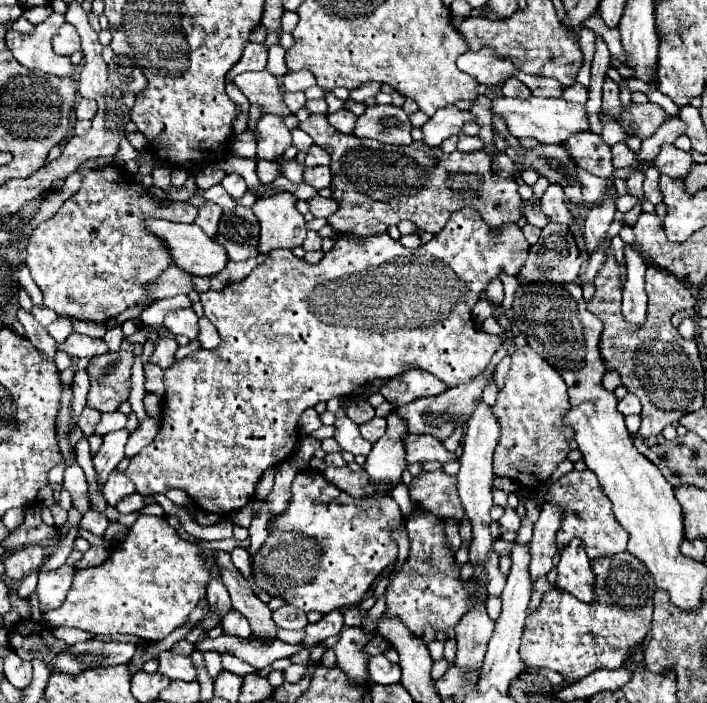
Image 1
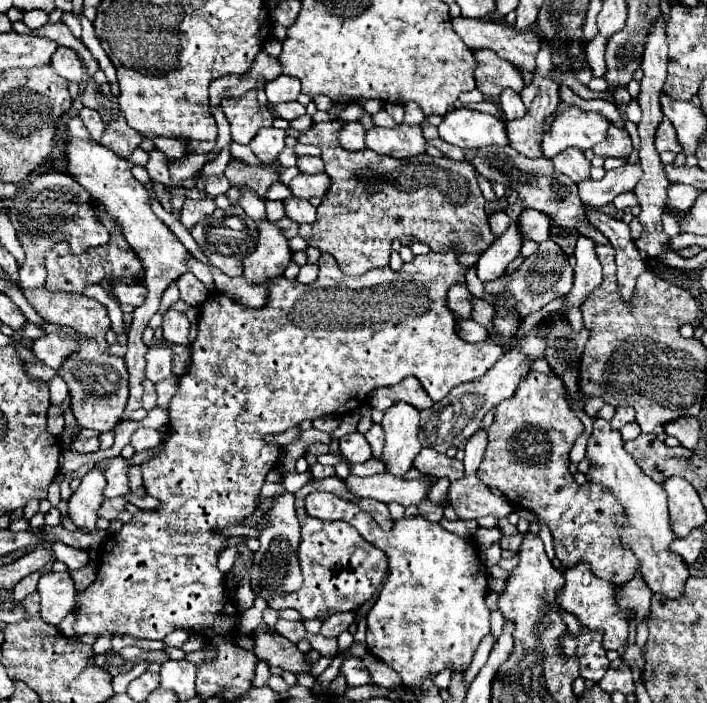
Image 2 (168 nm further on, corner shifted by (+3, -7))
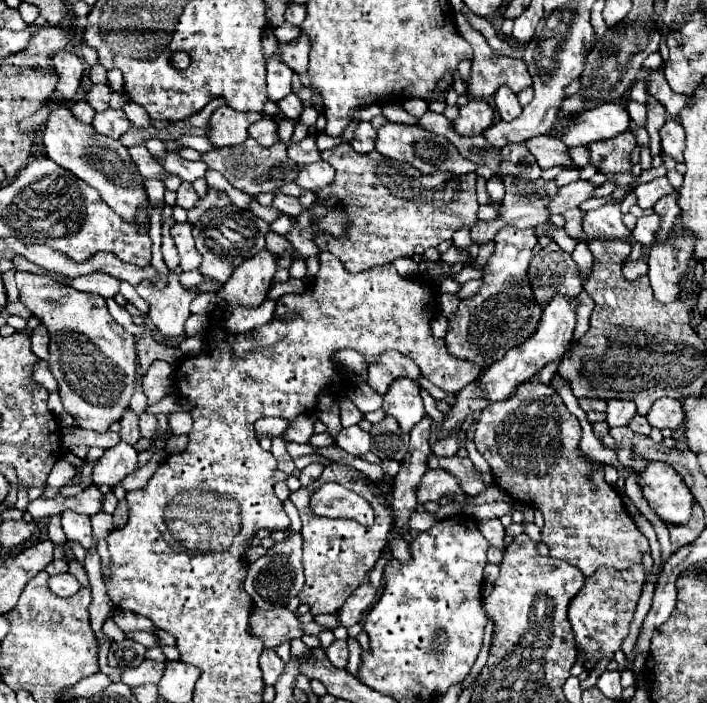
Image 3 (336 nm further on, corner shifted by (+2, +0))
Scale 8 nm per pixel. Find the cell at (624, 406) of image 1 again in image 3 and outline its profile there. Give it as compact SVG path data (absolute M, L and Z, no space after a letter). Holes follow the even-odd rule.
M609 399L607 401L607 423L609 427L629 425L635 415L635 403L623 399Z

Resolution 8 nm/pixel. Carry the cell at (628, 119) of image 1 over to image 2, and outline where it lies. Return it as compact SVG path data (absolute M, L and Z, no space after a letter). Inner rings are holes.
M664 118L664 122L656 130L656 150L658 152L674 152L680 154L680 144L676 142L676 130L672 130L672 124Z

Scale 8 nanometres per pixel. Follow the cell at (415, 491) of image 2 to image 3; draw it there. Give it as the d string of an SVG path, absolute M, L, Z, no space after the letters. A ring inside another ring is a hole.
M427 469L419 487L415 489L415 495L421 505L427 501L439 501L443 495L455 501L463 501L467 497L465 493L461 493L457 479L443 469Z

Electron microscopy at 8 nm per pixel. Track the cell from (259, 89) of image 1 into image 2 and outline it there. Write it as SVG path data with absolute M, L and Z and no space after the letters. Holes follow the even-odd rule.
M248 92L242 98L232 98L222 104L222 112L230 122L232 140L238 144L248 144L260 128L272 126L274 116L268 108L260 108L256 92Z

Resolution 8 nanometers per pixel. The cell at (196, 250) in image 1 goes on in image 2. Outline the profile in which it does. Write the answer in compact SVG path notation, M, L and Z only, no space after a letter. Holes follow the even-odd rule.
M70 138L64 154L66 154L66 162L68 162L66 172L72 178L76 178L76 182L80 182L80 186L84 186L100 206L104 206L106 214L112 216L114 222L118 222L126 242L138 254L142 266L146 270L144 286L148 290L148 298L132 314L134 320L132 320L132 328L128 332L128 354L124 358L126 366L128 366L128 374L130 374L130 398L128 398L126 412L122 416L122 420L128 420L128 414L132 410L142 408L142 378L144 378L144 368L146 368L144 354L148 352L148 348L142 342L142 332L148 326L148 320L158 312L162 292L168 288L168 284L172 284L178 276L188 272L188 268L186 268L188 250L164 226L164 222L152 212L148 190L132 176L132 172L130 172L132 162L130 160L118 158L112 150L108 150L106 146L102 146L94 140L82 140L82 138Z

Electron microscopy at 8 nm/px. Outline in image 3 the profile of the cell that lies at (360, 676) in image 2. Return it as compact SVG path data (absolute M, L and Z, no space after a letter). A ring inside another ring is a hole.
M333 641L333 645L329 649L325 649L325 655L335 667L345 669L347 667L347 659L349 659L347 641Z

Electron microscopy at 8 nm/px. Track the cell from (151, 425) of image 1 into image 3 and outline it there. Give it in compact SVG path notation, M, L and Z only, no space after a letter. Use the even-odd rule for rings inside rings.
M143 413L143 415L139 417L139 431L141 431L141 435L143 435L145 439L151 439L151 437L155 435L157 429L159 429L159 425L157 425L155 415L147 415L147 413Z

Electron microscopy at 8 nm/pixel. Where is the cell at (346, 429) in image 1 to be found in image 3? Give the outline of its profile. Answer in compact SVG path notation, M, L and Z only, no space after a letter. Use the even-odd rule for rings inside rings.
M353 425L353 427L347 427L347 429L339 431L337 445L341 449L345 449L347 453L361 457L371 449L371 437L369 437L369 433L365 433L357 425Z

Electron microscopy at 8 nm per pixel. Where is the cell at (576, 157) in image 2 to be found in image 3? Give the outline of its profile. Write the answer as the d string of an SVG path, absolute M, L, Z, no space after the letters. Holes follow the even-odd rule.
M551 135L533 137L527 141L527 147L535 155L535 159L543 171L553 169L553 167L571 167L573 165L569 149L557 137L551 137Z

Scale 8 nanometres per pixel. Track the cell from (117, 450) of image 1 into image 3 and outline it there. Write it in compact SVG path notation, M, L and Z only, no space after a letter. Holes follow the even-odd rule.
M63 511L63 531L67 539L73 539L81 543L85 549L93 547L93 533L91 533L91 517L89 515L79 515L75 511Z

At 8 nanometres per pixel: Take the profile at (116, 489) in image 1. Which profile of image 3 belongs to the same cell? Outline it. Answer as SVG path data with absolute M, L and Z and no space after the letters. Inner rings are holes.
M119 443L105 451L93 467L93 483L115 487L137 469L137 451L129 443Z

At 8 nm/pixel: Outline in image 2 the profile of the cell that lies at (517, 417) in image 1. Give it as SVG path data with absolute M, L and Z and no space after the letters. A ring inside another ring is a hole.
M532 370L528 378L520 382L516 394L494 408L494 422L488 430L488 446L478 468L478 478L486 486L498 488L514 508L518 506L532 510L540 518L540 522L548 526L554 538L556 558L562 562L564 568L588 562L594 576L612 584L624 584L632 578L632 574L638 572L640 562L636 562L632 550L626 552L620 542L620 522L624 522L624 518L620 518L620 504L616 504L616 498L612 498L612 492L604 490L604 486L578 484L568 470L568 454L582 432L584 426L568 408L560 378Z

